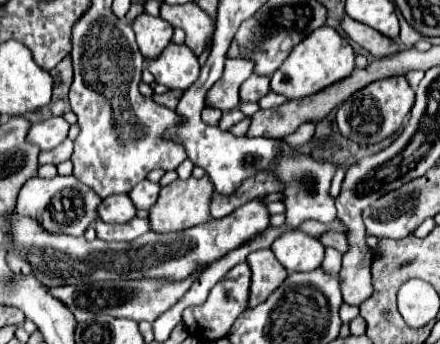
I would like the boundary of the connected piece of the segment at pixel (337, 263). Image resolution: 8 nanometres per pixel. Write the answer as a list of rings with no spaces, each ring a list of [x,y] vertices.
[[[327,248],[327,252],[325,252],[325,260],[323,260],[323,270],[325,272],[331,272],[331,274],[339,274],[339,270],[341,270],[341,254],[335,250],[335,248]]]

